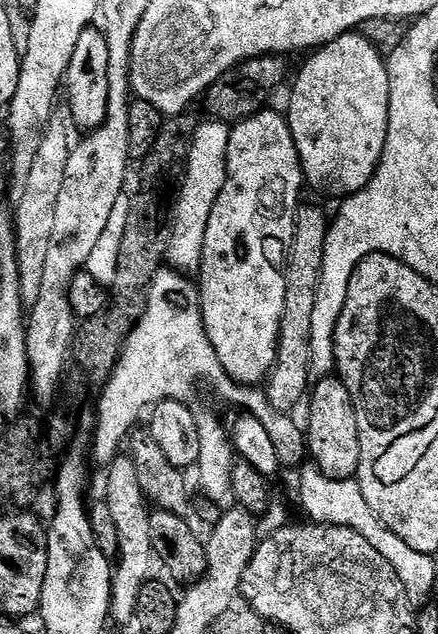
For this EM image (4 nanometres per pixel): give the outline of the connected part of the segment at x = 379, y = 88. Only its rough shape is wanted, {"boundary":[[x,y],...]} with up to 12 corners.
{"boundary":[[357,31],[298,71],[287,120],[308,188],[371,183],[389,66]]}

